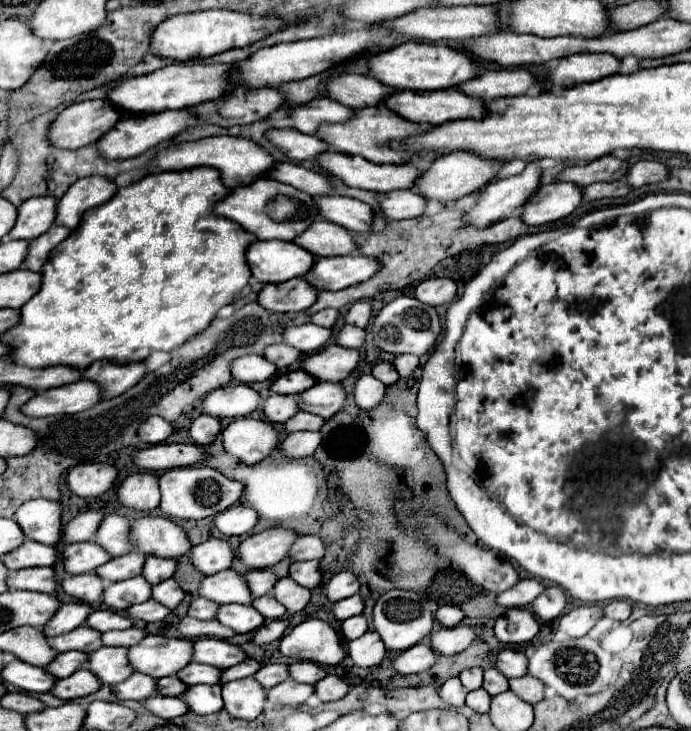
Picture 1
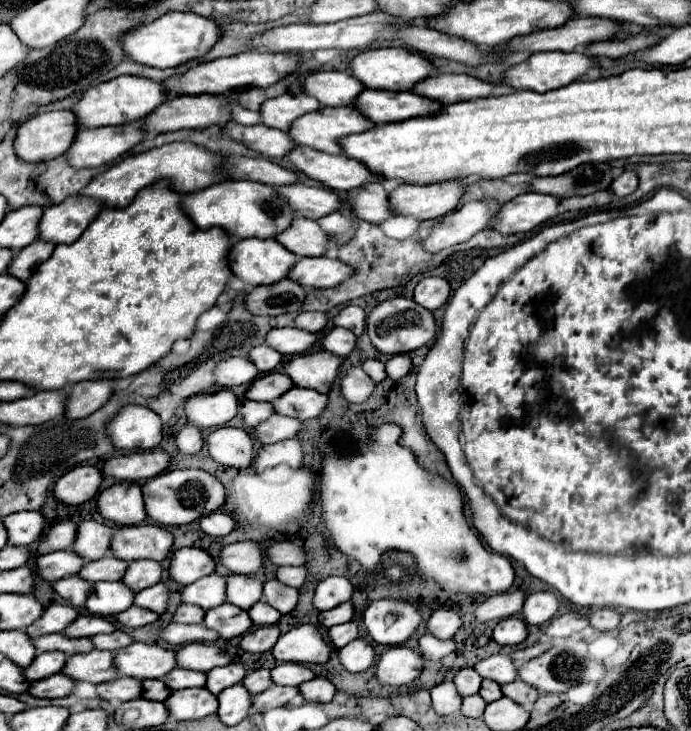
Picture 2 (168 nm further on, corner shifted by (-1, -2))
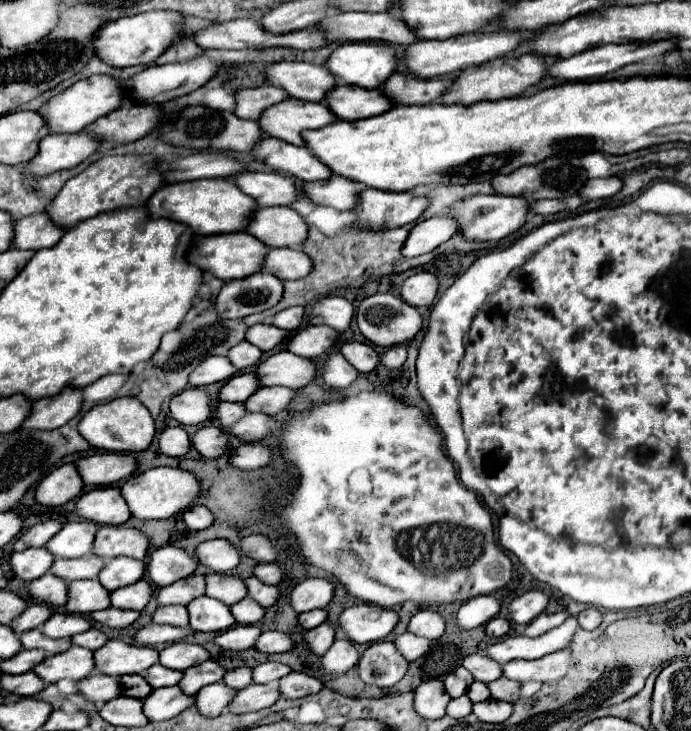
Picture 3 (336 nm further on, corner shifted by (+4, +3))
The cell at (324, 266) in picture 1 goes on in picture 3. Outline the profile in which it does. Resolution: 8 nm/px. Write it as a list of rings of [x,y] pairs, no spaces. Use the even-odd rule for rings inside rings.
[[[268,248],[264,268],[274,276],[278,276],[280,280],[300,280],[312,272],[314,264],[312,258],[302,250]]]

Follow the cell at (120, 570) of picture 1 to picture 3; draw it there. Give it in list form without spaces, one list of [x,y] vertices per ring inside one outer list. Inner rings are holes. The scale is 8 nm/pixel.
[[[90,554],[90,556],[84,556],[84,558],[74,558],[74,560],[56,560],[50,568],[50,572],[54,572],[56,576],[62,576],[64,580],[72,578],[72,580],[80,580],[80,578],[98,578],[98,572],[100,568],[104,568],[106,560],[96,556],[96,554]]]

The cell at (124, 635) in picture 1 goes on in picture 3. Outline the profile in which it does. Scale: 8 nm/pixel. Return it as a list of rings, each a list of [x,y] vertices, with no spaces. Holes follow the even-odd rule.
[[[96,628],[88,630],[88,632],[82,632],[78,636],[72,636],[72,642],[76,646],[84,646],[84,648],[90,648],[90,650],[98,650],[102,648],[106,642],[108,642],[108,636]]]

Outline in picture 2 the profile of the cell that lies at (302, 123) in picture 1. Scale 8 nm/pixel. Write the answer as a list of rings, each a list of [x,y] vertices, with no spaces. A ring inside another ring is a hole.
[[[285,93],[279,97],[267,99],[261,105],[259,115],[261,115],[263,125],[287,131],[289,127],[275,127],[275,125],[291,125],[295,121],[295,117],[301,117],[301,115],[305,115],[309,111],[317,111],[317,109],[321,109],[321,103],[317,99],[313,99],[305,93],[299,93],[299,95]]]

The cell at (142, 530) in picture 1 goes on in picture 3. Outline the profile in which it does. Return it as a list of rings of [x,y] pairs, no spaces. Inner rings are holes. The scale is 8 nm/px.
[[[100,526],[96,540],[94,540],[94,554],[102,558],[116,558],[116,556],[130,556],[144,560],[148,554],[150,540],[138,528],[126,526]]]

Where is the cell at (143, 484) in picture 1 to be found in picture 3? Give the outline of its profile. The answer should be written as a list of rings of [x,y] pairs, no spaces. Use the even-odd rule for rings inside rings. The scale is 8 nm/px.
[[[104,486],[86,492],[76,504],[76,512],[96,524],[118,526],[130,518],[130,508],[124,504],[124,496],[116,486]]]

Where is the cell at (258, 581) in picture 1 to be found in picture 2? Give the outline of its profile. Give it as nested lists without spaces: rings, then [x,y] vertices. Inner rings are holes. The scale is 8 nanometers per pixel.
[[[229,575],[227,577],[227,603],[237,605],[241,609],[253,607],[261,599],[261,585],[263,581],[249,577],[249,575]]]

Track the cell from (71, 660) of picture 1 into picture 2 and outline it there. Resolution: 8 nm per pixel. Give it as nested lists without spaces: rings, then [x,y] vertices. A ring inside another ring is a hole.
[[[49,651],[49,653],[39,653],[33,663],[29,667],[23,669],[25,673],[25,679],[27,681],[39,681],[39,679],[45,679],[49,675],[55,675],[63,669],[67,661],[67,655],[61,653],[61,651]]]

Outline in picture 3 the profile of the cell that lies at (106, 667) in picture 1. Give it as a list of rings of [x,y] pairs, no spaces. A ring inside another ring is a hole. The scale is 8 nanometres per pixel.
[[[72,646],[70,650],[66,650],[62,654],[48,656],[42,664],[38,664],[34,668],[34,672],[42,680],[48,680],[48,684],[58,682],[62,678],[82,680],[82,678],[86,678],[86,676],[90,676],[90,674],[96,672],[94,652],[88,650],[88,648]]]

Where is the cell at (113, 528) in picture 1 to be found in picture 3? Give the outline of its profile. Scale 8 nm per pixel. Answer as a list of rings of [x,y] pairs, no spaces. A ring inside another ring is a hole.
[[[90,520],[68,522],[64,528],[46,544],[56,558],[82,558],[92,554],[92,540],[100,526]]]

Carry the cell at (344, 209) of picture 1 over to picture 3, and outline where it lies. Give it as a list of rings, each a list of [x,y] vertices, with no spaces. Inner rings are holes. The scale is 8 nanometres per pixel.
[[[244,172],[230,180],[260,206],[290,206],[300,198],[294,180],[276,172]]]

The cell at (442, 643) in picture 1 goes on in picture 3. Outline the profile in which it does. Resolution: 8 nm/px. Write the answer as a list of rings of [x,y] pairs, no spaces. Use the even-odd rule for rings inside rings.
[[[404,632],[402,636],[396,638],[396,646],[398,646],[398,650],[402,652],[402,656],[408,662],[414,662],[414,660],[422,658],[430,650],[432,640],[424,640],[422,636],[416,636],[412,632]]]

